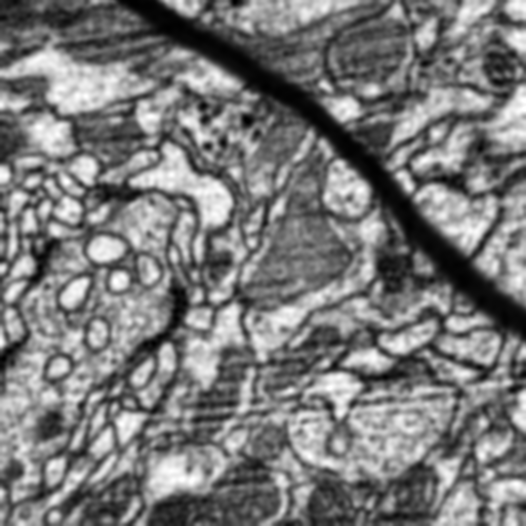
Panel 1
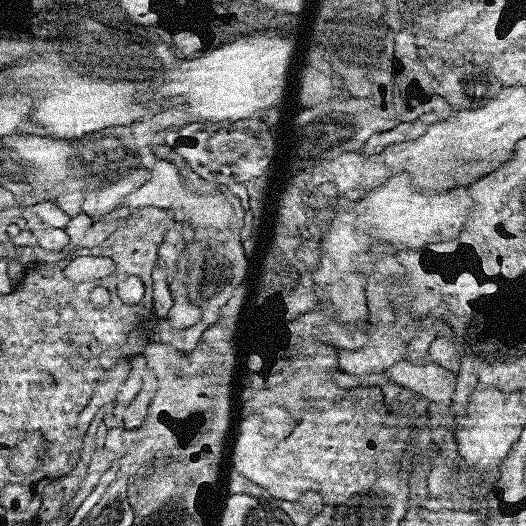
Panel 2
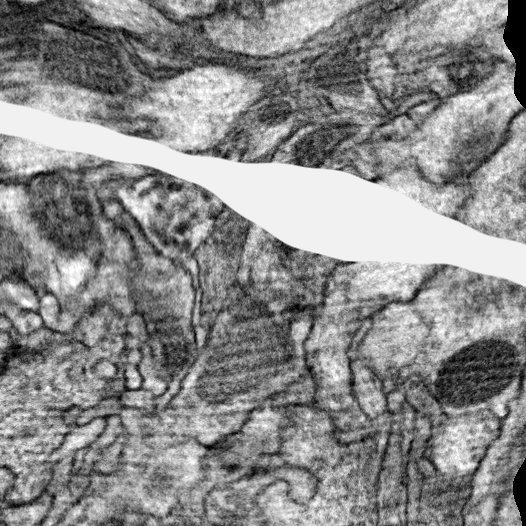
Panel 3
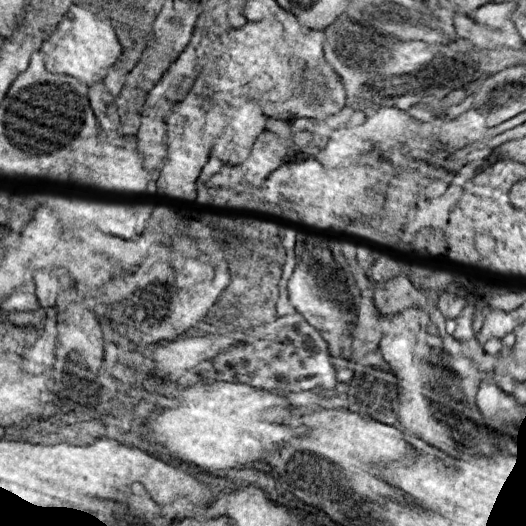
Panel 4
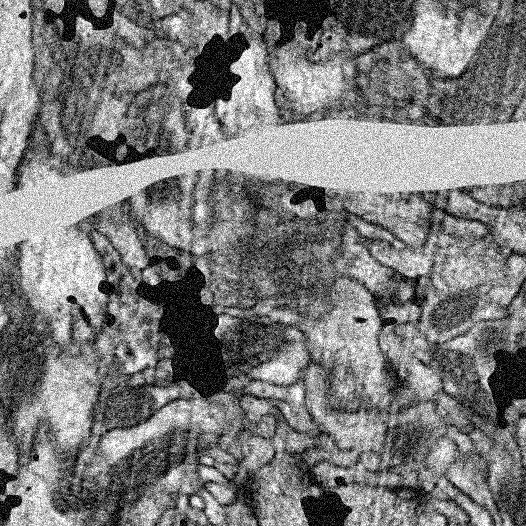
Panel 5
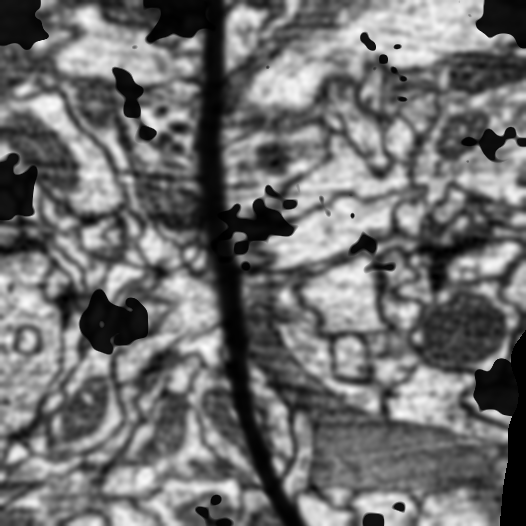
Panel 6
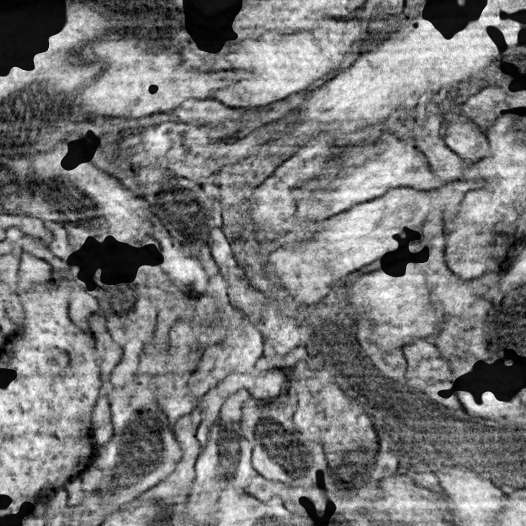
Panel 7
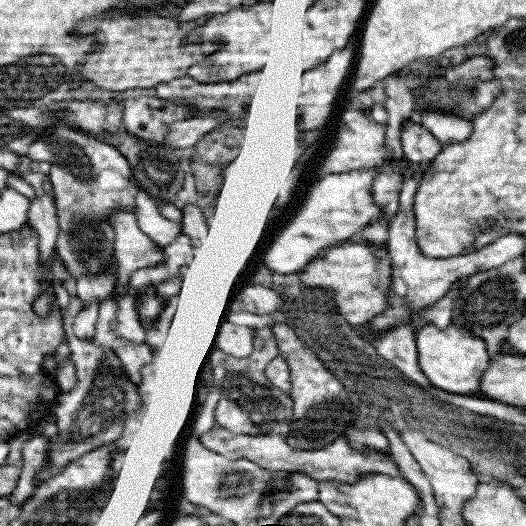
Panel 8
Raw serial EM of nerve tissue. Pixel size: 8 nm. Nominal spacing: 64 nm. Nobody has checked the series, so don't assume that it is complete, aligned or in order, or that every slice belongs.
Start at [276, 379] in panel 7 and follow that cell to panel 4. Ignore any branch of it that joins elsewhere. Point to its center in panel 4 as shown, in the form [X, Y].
[278, 125]

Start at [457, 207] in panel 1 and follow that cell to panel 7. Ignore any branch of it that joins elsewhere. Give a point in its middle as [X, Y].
[355, 239]

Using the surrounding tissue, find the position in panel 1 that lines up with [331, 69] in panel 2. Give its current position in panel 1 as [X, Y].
[344, 94]

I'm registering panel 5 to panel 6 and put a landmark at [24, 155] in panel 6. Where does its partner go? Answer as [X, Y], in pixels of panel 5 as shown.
[175, 462]

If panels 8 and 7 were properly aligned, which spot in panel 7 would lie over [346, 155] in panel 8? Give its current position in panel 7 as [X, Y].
[374, 184]

